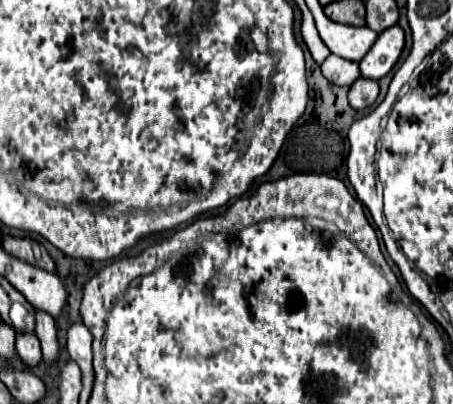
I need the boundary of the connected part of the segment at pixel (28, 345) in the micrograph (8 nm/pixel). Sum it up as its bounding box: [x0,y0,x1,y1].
[16,332,42,366]

